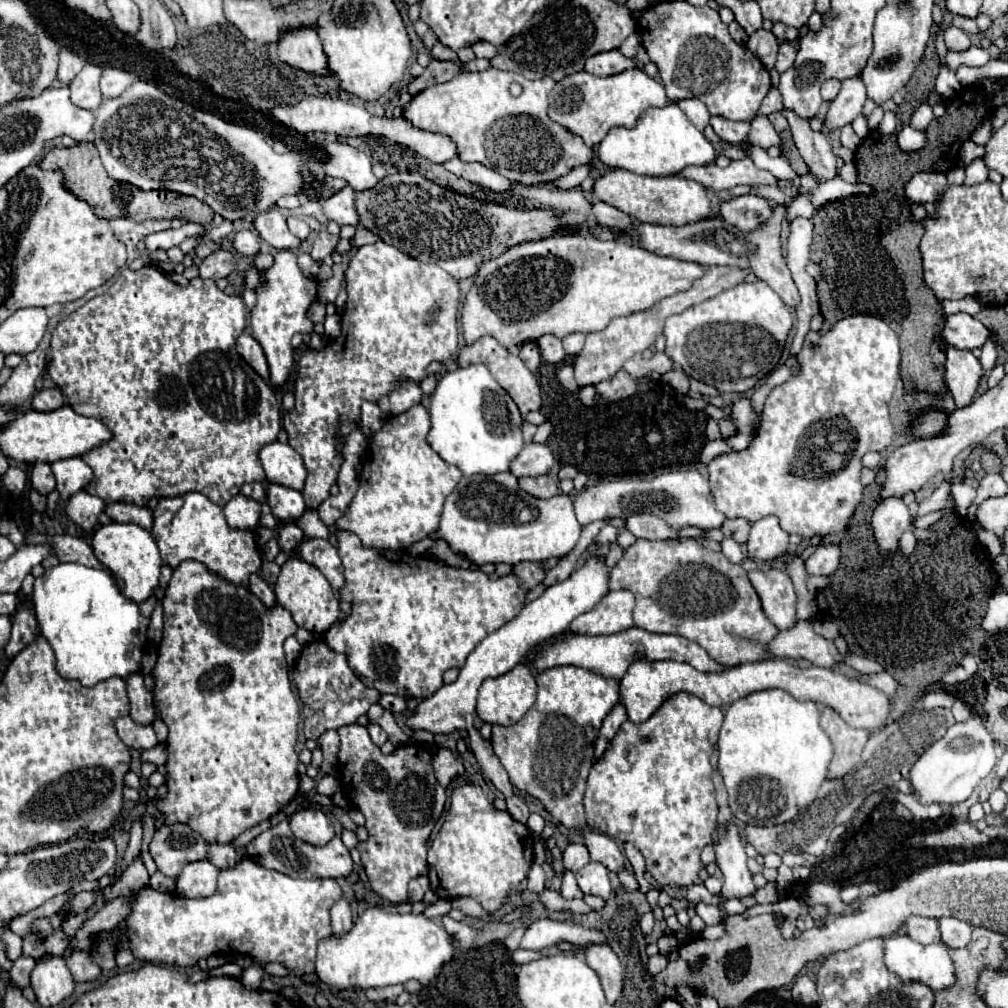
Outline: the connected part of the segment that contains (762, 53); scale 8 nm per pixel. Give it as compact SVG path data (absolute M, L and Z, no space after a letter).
M760 28L758 32L754 32L754 34L750 36L750 40L748 40L746 46L748 46L748 50L750 50L756 58L760 58L760 62L762 62L768 70L774 68L776 54L778 54L778 40L776 40L776 36L774 36L772 32Z

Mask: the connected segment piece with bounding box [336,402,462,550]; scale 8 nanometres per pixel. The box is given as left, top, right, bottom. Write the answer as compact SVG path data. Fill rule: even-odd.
M420 402L398 416L390 416L384 426L372 434L368 456L360 472L360 488L350 510L336 524L338 528L356 534L364 548L408 548L438 528L442 504L462 474L430 448L426 442L428 430L430 414Z

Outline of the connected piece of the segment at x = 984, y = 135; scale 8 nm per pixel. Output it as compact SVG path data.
M984 120L982 126L972 134L972 140L976 144L986 144L986 140L990 138L990 134L992 134L992 124L990 124L990 120Z

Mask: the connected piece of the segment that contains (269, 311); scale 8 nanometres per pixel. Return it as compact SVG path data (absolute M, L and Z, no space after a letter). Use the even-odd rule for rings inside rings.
M280 250L274 256L274 266L270 270L266 270L266 284L256 288L256 296L258 296L258 304L252 310L252 336L260 342L268 366L270 366L270 384L274 388L282 388L294 368L294 350L290 344L290 338L296 332L304 332L310 334L312 332L312 324L306 318L306 312L310 308L310 304L316 300L316 290L318 284L314 278L306 278L298 264L296 264L296 254L292 250Z

